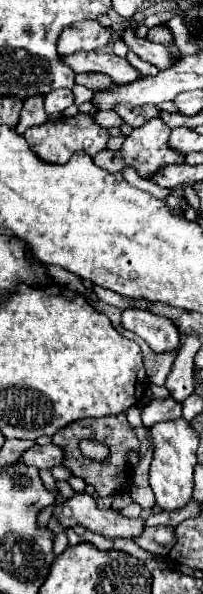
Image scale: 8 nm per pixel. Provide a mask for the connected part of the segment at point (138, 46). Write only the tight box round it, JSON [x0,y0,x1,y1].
[123,29,179,71]

